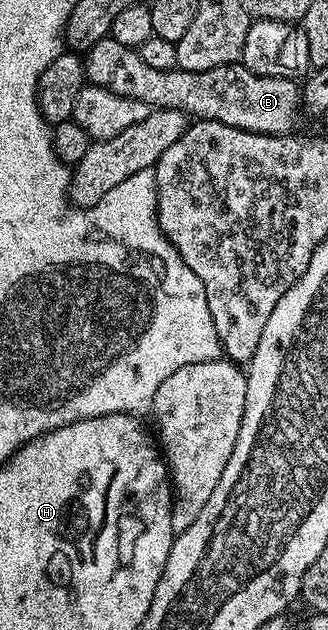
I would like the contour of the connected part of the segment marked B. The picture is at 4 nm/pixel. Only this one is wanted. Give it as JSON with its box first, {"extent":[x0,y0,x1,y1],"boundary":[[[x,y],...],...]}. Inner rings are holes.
{"extent":[84,37,302,135],"boundary":[[[111,37],[95,43],[86,53],[84,73],[87,82],[94,87],[101,87],[115,95],[130,97],[134,101],[142,101],[149,109],[162,107],[182,111],[197,120],[213,119],[222,125],[230,125],[234,129],[242,129],[250,133],[263,135],[291,135],[297,130],[296,122],[302,116],[302,87],[295,79],[286,77],[266,77],[256,75],[244,67],[243,62],[218,65],[214,69],[201,71],[162,71],[153,69],[142,61],[139,50],[122,45]]]}

